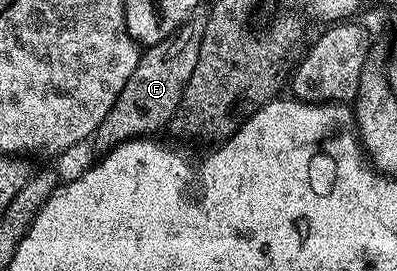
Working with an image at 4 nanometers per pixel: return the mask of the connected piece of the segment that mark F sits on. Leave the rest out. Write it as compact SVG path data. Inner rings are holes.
M191 17L164 41L145 48L138 56L136 73L128 77L128 85L120 89L120 97L116 97L116 105L108 111L108 117L95 129L92 144L98 153L105 153L111 147L119 147L130 139L153 136L162 126L173 120L182 104L182 94L188 85L188 77L192 77L192 69L196 69L196 57L200 57L200 41L204 37L206 19Z

